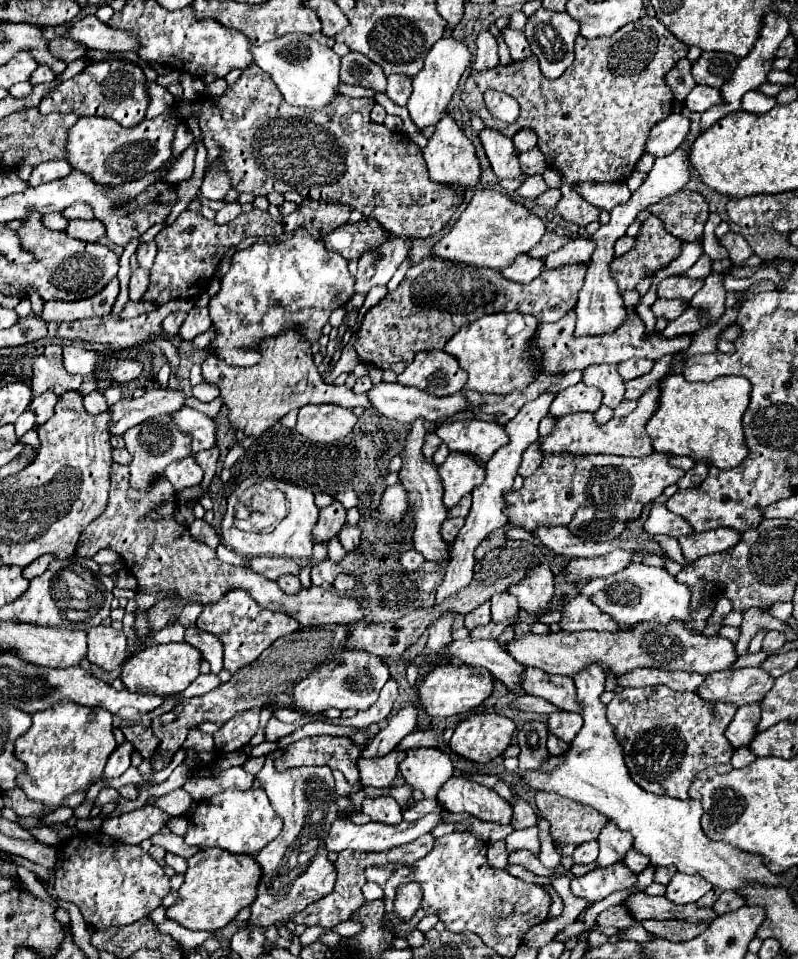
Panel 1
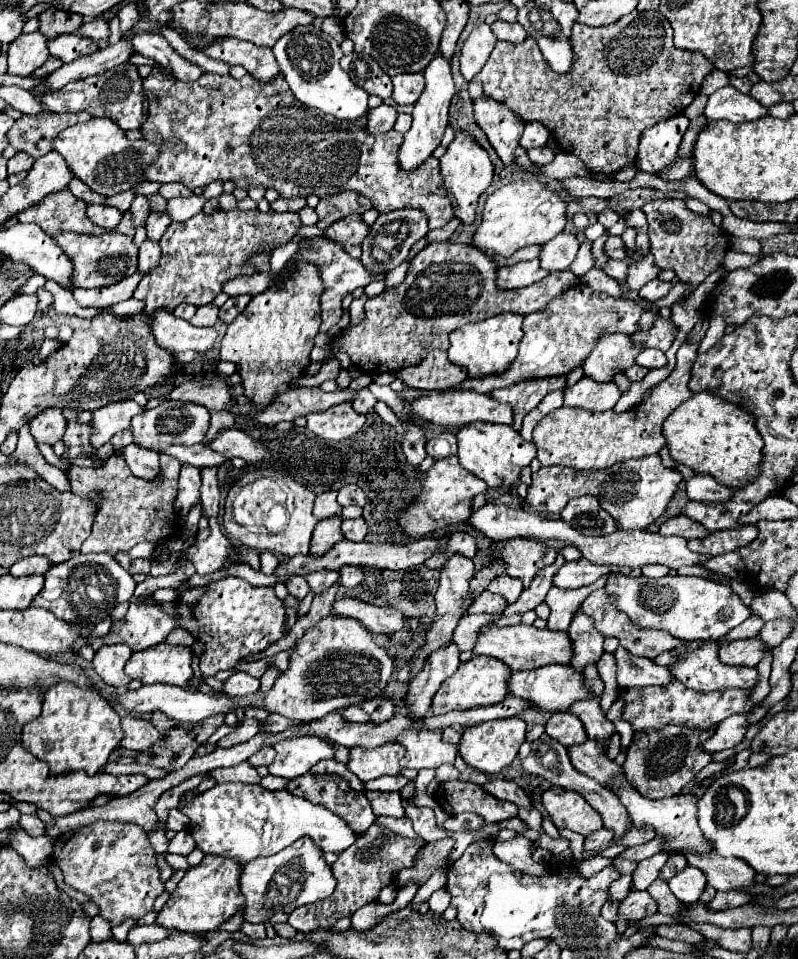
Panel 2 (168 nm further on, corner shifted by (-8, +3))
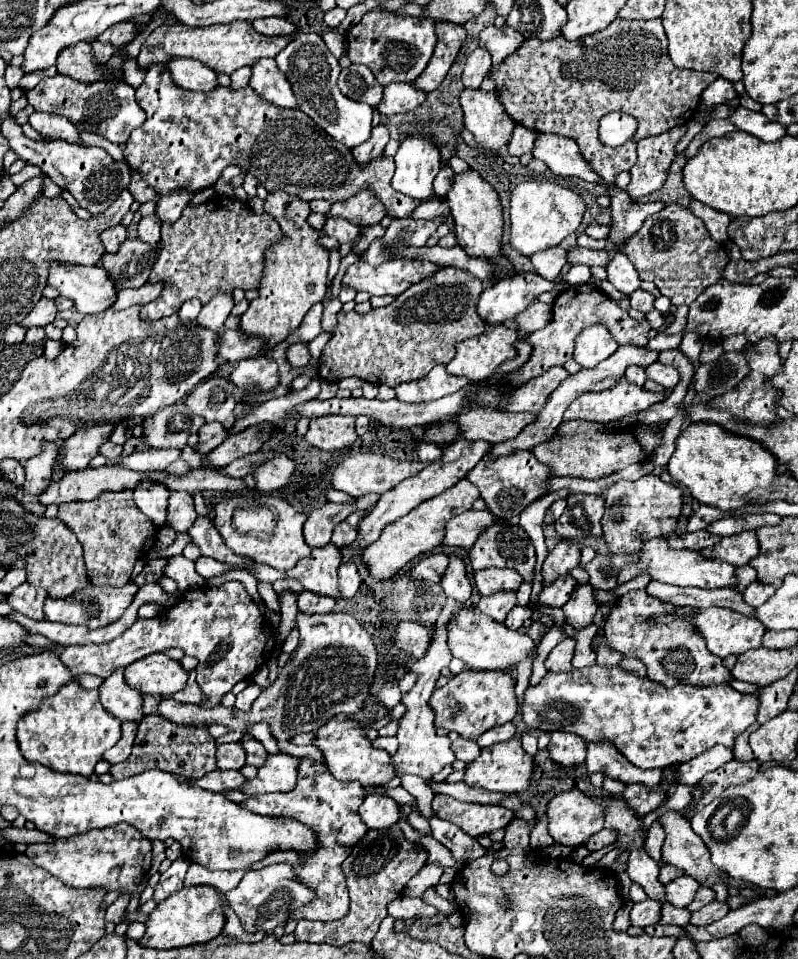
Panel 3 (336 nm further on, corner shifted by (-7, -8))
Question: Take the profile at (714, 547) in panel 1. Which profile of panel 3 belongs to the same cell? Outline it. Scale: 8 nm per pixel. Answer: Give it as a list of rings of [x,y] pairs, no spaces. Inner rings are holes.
[[[741,532],[735,536],[721,538],[719,544],[711,548],[703,548],[699,554],[703,558],[729,562],[731,566],[745,566],[751,558],[755,558],[757,552],[759,552],[759,544],[755,532]]]

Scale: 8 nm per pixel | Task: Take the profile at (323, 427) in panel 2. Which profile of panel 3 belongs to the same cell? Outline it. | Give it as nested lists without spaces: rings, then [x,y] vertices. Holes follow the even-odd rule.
[[[339,414],[327,418],[315,418],[315,422],[309,424],[305,440],[319,450],[327,450],[327,452],[343,450],[357,440],[355,418],[339,416]]]

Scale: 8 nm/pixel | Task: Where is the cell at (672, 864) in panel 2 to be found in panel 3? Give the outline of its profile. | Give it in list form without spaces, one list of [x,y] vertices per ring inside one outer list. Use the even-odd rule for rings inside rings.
[[[663,864],[663,866],[661,866],[661,872],[659,872],[659,882],[665,886],[665,884],[673,882],[673,880],[679,878],[679,876],[683,876],[683,870],[675,870],[675,866]]]

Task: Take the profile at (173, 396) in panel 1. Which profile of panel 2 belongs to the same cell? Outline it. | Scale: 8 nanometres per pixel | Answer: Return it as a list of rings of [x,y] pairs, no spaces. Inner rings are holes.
[[[132,399],[110,403],[106,407],[96,409],[90,419],[92,447],[102,447],[104,443],[108,443],[112,439],[112,435],[126,431],[130,427],[130,419],[142,411],[144,411],[144,407],[140,407]]]

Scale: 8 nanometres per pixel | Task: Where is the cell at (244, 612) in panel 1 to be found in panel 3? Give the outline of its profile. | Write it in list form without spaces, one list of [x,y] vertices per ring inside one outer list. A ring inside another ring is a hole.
[[[237,580],[223,582],[217,588],[195,588],[183,592],[179,602],[163,610],[155,618],[137,618],[121,636],[105,644],[69,646],[59,656],[69,666],[71,674],[95,674],[107,678],[115,668],[129,666],[155,652],[181,648],[187,656],[199,660],[197,684],[207,696],[203,706],[217,706],[237,682],[247,680],[265,664],[275,648],[275,630],[267,624],[259,606],[251,600],[245,586]]]

